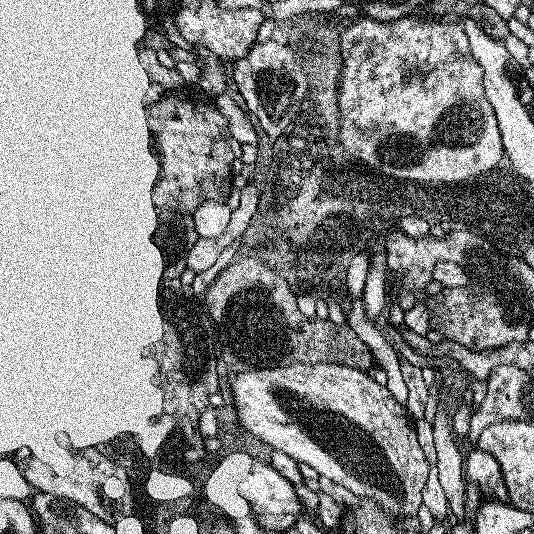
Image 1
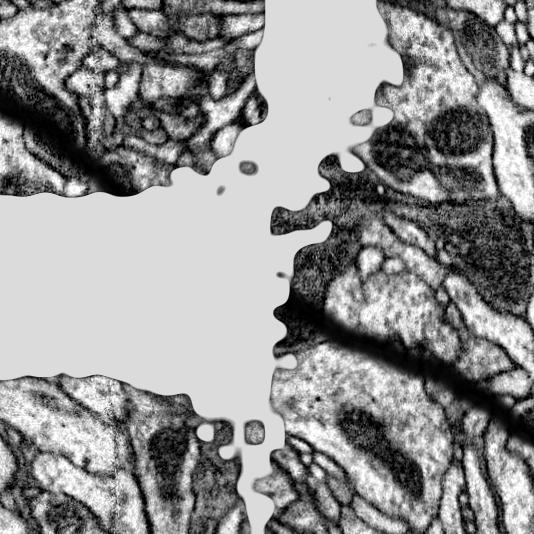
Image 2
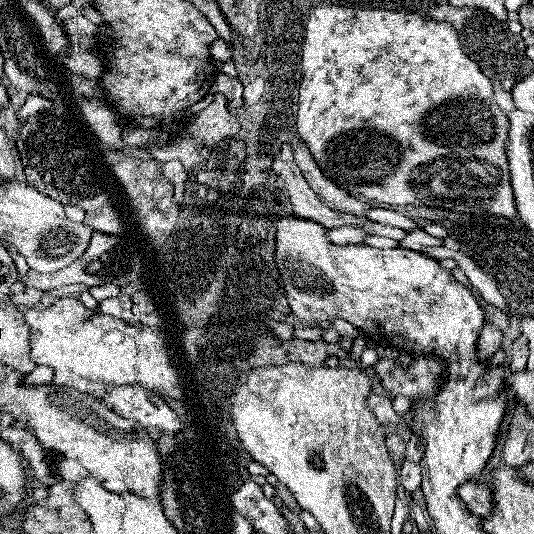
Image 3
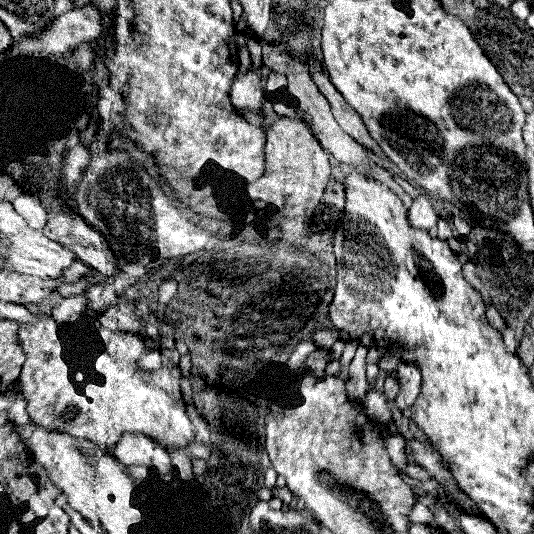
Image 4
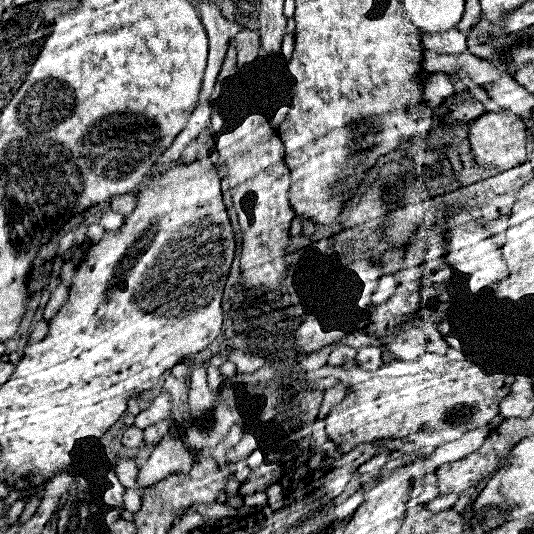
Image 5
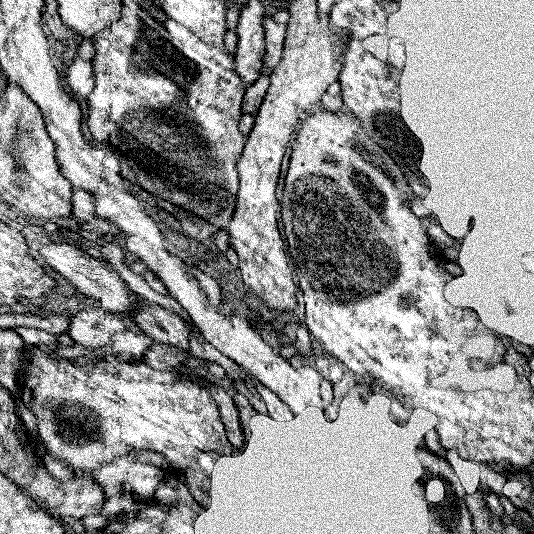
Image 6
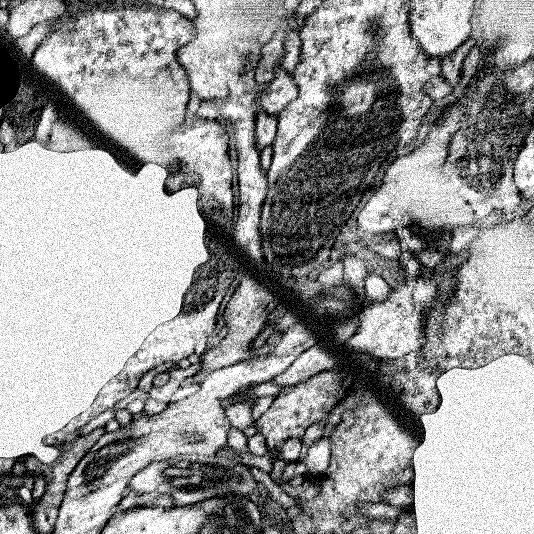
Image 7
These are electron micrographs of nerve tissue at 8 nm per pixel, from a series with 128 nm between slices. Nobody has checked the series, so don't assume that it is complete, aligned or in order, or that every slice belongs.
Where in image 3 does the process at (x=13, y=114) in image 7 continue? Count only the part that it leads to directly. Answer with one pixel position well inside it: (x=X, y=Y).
(x=502, y=56)

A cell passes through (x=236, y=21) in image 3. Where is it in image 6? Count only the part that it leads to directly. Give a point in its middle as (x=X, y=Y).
(x=250, y=54)

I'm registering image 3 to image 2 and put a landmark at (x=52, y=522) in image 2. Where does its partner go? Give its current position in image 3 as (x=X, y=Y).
(x=42, y=519)

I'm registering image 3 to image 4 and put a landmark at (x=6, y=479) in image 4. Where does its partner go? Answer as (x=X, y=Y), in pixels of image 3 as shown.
(x=31, y=461)

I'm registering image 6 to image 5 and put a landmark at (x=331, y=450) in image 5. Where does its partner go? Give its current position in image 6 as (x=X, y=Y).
(x=216, y=439)

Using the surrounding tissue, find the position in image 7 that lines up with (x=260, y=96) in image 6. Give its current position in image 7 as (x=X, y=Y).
(x=260, y=119)

